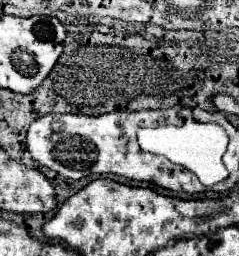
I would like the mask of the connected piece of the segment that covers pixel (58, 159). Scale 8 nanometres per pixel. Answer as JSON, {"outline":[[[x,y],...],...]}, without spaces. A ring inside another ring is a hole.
{"outline":[[[113,111],[100,117],[60,115],[60,113],[44,115],[36,119],[28,129],[28,151],[32,153],[34,161],[38,161],[48,169],[54,169],[56,173],[68,179],[114,173],[132,181],[154,183],[168,191],[186,191],[186,193],[208,191],[208,187],[200,185],[200,181],[192,171],[178,167],[164,157],[144,153],[138,147],[136,141],[138,116],[139,111]]]}

